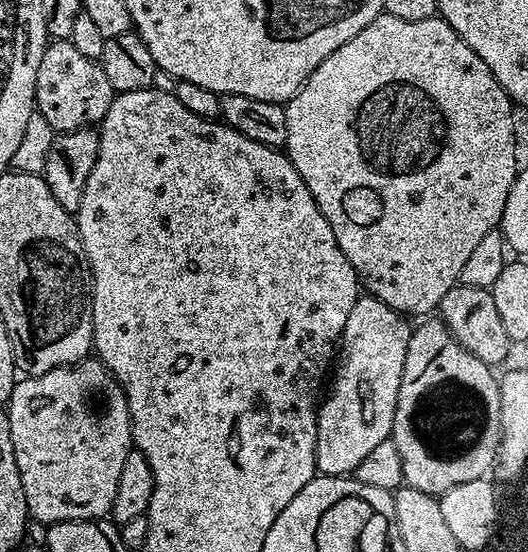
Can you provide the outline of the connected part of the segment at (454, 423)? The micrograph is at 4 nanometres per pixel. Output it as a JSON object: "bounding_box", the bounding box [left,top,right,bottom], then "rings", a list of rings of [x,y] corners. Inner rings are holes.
{"bounding_box":[391,317,501,497],"rings":[[[431,317],[420,323],[423,324],[416,326],[409,337],[391,438],[395,440],[397,453],[401,453],[404,484],[438,497],[457,485],[477,481],[494,468],[501,425],[499,379],[491,372],[494,371],[492,364],[481,361],[481,357],[473,357],[438,318]]]}

